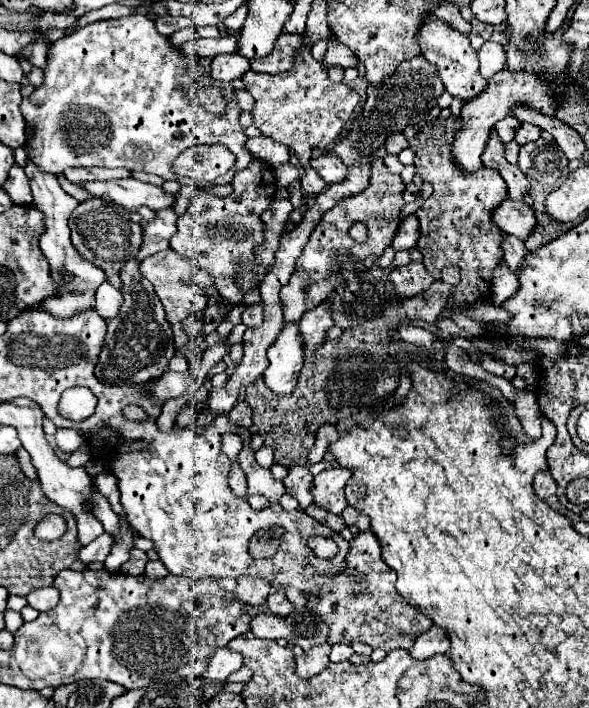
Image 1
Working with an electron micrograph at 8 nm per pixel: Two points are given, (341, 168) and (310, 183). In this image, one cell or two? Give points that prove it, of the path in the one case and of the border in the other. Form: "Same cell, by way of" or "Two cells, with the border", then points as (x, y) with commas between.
Two cells, with the border (308, 164), (328, 183), (328, 185)

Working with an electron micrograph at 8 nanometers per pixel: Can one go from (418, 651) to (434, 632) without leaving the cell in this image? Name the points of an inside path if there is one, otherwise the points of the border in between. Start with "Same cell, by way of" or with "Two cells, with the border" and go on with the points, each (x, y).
Same cell, by way of (430, 647)

